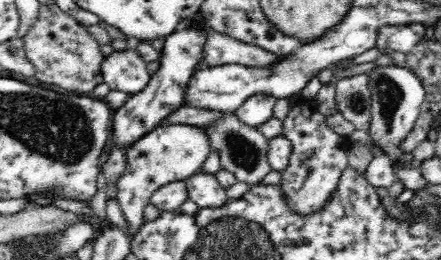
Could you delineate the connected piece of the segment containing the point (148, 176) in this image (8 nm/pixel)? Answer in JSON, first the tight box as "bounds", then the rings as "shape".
{"bounds":[115,124,211,239],"shape":[[[161,124],[155,130],[147,132],[141,140],[125,148],[127,167],[115,185],[118,188],[117,203],[121,205],[128,224],[130,239],[141,230],[143,210],[150,203],[152,194],[163,185],[185,181],[187,177],[201,171],[201,167],[211,152],[211,143],[202,127],[188,124]]]}

